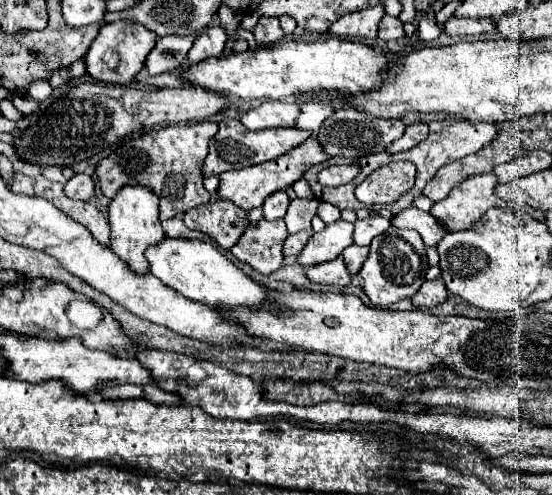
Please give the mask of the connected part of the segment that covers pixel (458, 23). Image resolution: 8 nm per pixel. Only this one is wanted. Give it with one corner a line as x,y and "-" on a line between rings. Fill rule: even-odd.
451,18
445,22
445,32
449,36
481,36
487,32
495,30
495,20
491,18
481,18
481,20
473,20
473,18

